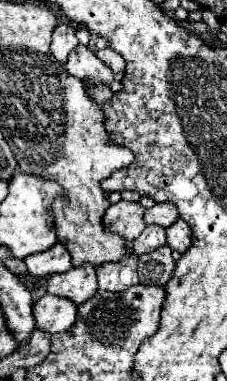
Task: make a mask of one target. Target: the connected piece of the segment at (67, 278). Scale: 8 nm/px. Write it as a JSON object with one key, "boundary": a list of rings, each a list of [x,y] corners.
{"boundary":[[[91,265],[71,267],[65,273],[55,273],[49,277],[47,291],[51,295],[59,295],[71,299],[75,305],[85,303],[97,293],[97,275]]]}

